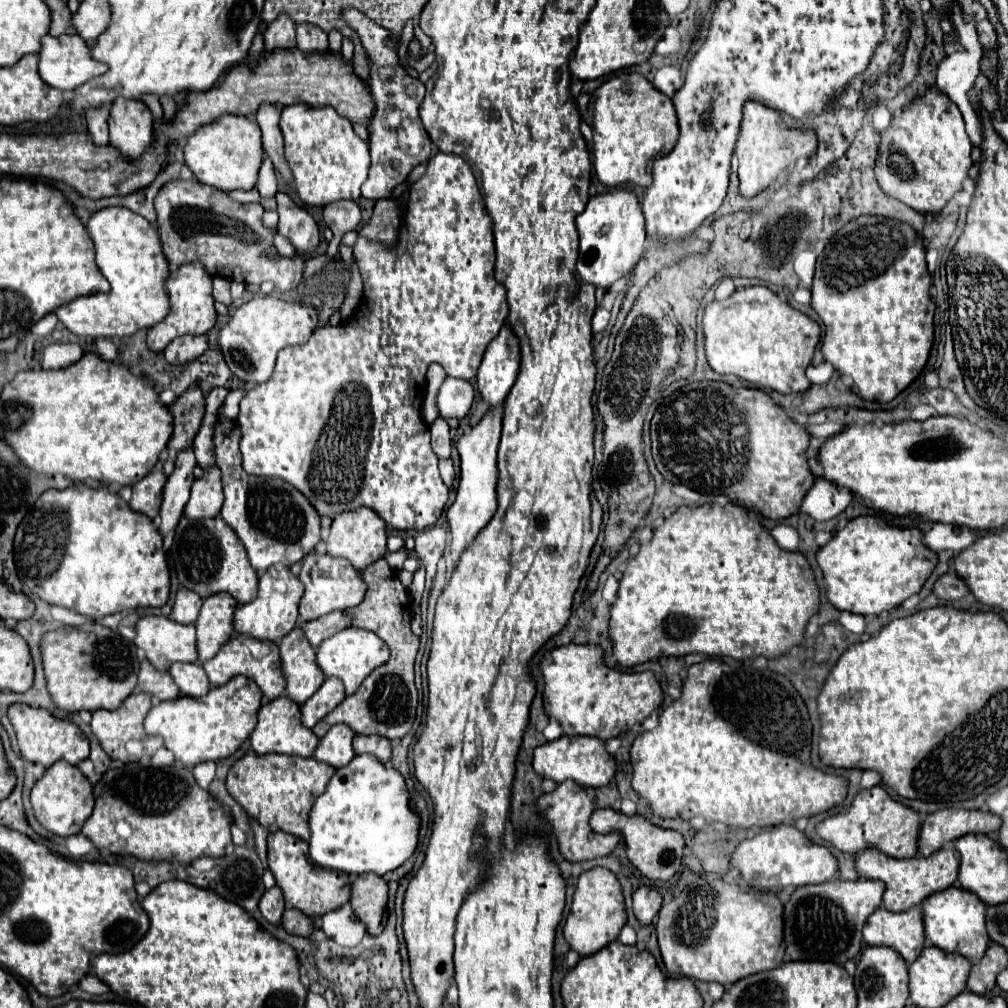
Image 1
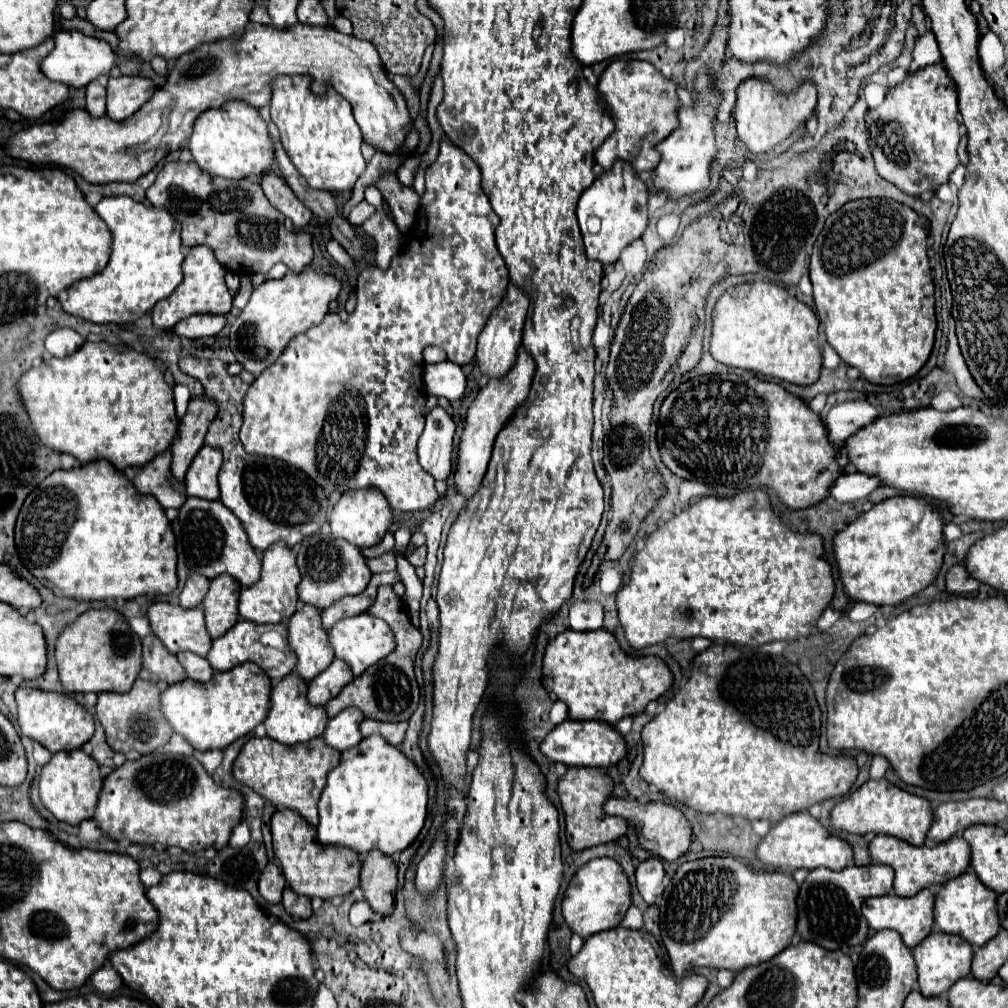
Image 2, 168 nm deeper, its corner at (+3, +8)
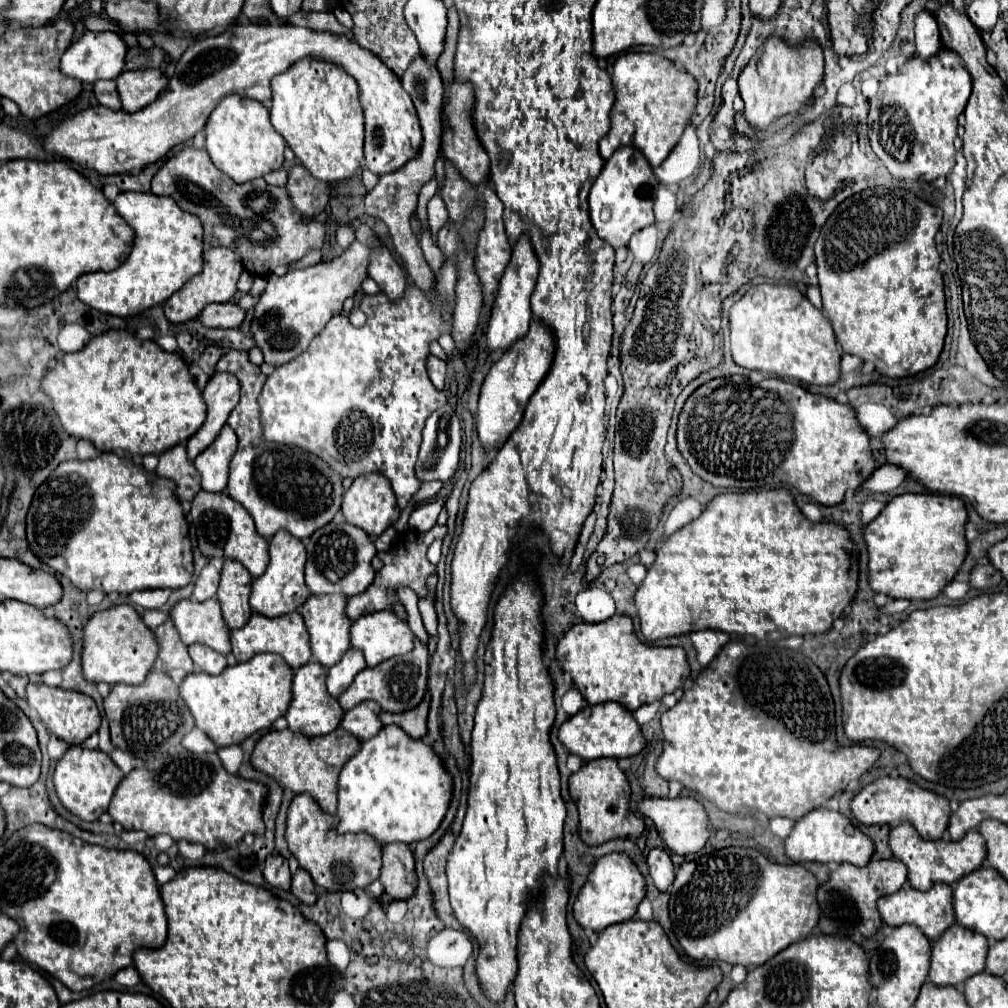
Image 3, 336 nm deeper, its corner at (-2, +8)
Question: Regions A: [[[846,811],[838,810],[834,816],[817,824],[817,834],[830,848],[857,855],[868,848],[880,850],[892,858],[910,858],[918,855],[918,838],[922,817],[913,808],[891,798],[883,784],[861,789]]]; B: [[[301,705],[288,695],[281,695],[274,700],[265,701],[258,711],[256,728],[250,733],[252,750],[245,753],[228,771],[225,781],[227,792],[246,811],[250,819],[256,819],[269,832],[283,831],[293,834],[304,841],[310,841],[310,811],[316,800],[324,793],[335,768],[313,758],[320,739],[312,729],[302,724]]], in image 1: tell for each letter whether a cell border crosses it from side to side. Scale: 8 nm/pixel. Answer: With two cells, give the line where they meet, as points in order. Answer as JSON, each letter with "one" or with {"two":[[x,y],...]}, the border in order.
{"A":"one","B":{"two":[[252,750],[261,754],[275,752],[312,757]]}}

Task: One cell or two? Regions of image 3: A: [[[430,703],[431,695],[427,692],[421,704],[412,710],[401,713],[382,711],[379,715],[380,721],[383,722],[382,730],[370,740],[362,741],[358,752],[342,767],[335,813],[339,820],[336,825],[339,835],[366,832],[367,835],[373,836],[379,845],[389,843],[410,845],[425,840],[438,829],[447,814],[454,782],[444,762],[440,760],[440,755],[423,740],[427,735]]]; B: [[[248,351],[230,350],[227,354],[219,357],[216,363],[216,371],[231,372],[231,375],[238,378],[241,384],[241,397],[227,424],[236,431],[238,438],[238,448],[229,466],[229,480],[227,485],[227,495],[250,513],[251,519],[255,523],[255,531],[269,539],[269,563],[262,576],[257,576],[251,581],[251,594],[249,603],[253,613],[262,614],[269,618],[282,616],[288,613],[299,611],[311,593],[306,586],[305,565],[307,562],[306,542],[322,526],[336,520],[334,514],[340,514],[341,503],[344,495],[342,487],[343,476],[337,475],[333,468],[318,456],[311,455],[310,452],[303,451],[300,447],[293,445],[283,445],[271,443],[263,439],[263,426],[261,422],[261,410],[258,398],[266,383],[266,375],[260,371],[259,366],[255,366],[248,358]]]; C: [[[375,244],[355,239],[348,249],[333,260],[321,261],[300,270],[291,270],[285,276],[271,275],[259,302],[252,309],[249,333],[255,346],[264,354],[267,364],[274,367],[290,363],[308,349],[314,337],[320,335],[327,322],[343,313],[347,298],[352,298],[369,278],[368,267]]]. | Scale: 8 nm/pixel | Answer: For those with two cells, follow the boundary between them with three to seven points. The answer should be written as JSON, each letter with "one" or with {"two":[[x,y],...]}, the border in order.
{"A":{"two":[[383,725],[395,723],[410,736],[422,739]]},"B":{"two":[[269,539],[278,530],[286,530],[305,542]]},"C":"one"}

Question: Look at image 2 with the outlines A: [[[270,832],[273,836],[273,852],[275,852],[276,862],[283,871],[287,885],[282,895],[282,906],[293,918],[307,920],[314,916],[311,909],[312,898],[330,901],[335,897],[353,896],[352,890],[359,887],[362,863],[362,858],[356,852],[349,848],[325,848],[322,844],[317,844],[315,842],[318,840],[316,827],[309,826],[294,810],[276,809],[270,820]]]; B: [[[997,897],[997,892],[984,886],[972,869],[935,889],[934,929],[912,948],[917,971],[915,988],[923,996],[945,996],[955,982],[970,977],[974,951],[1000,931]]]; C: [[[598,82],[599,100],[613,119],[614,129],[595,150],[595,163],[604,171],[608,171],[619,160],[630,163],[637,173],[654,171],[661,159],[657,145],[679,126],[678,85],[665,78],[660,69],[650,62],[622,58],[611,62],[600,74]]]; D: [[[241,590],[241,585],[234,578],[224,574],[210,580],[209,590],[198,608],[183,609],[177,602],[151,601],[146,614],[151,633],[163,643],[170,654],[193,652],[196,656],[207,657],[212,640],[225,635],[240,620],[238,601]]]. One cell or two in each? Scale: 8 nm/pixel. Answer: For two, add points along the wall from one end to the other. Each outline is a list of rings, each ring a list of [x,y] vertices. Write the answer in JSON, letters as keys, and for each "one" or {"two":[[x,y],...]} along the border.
{"A":{"two":[[287,885],[295,893],[310,899]]},"B":{"two":[[933,930],[959,935],[974,950]]},"C":"one","D":{"two":[[201,606],[205,629],[212,639]]}}

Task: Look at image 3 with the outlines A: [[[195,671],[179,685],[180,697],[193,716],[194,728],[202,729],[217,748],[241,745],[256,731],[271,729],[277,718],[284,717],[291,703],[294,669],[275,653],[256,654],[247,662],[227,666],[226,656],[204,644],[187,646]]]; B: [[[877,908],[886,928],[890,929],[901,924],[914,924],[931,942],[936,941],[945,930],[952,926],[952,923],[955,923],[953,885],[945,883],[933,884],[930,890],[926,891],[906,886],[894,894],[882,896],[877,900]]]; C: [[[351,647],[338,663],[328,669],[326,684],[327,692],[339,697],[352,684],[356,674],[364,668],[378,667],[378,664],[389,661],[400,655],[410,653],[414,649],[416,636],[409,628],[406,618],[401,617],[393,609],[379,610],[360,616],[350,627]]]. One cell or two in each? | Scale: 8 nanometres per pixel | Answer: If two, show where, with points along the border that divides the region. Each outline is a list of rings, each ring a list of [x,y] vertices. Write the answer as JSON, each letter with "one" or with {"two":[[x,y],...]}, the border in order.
{"A":{"two":[[227,667],[216,674],[196,670]]},"B":"one","C":{"two":[[351,647],[356,647],[362,653],[367,666]]}}

